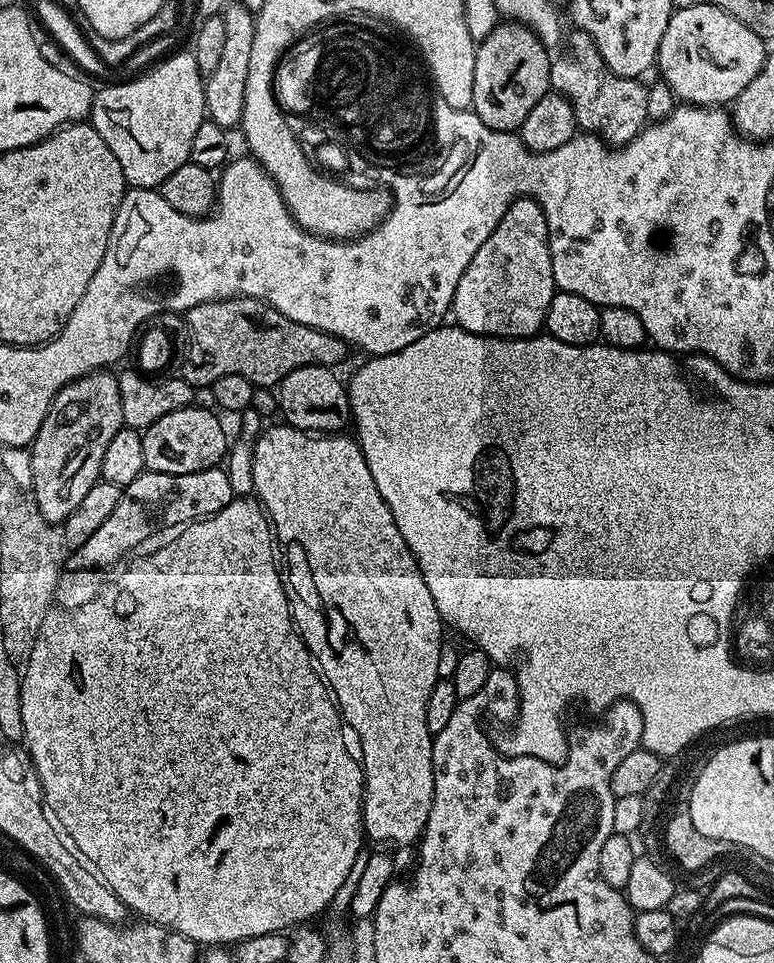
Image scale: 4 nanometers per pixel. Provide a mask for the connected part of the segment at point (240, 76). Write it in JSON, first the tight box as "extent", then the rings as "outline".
{"extent":[204,2,255,130],"outline":[[[239,2],[229,3],[222,17],[225,22],[222,54],[218,66],[204,82],[204,110],[207,119],[218,122],[218,126],[232,130],[242,118],[242,106],[246,98],[246,74],[250,74],[250,50],[254,47],[255,15]]]}

